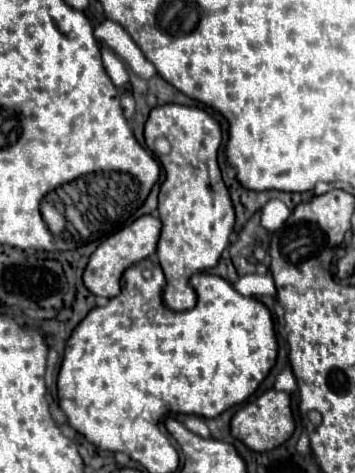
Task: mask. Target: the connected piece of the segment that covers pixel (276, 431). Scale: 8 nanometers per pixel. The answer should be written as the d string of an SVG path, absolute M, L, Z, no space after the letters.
M266 390L262 396L246 402L232 418L230 432L234 438L238 438L248 450L252 452L268 452L282 442L286 442L294 432L294 420L290 410L290 396L286 392L278 390Z

